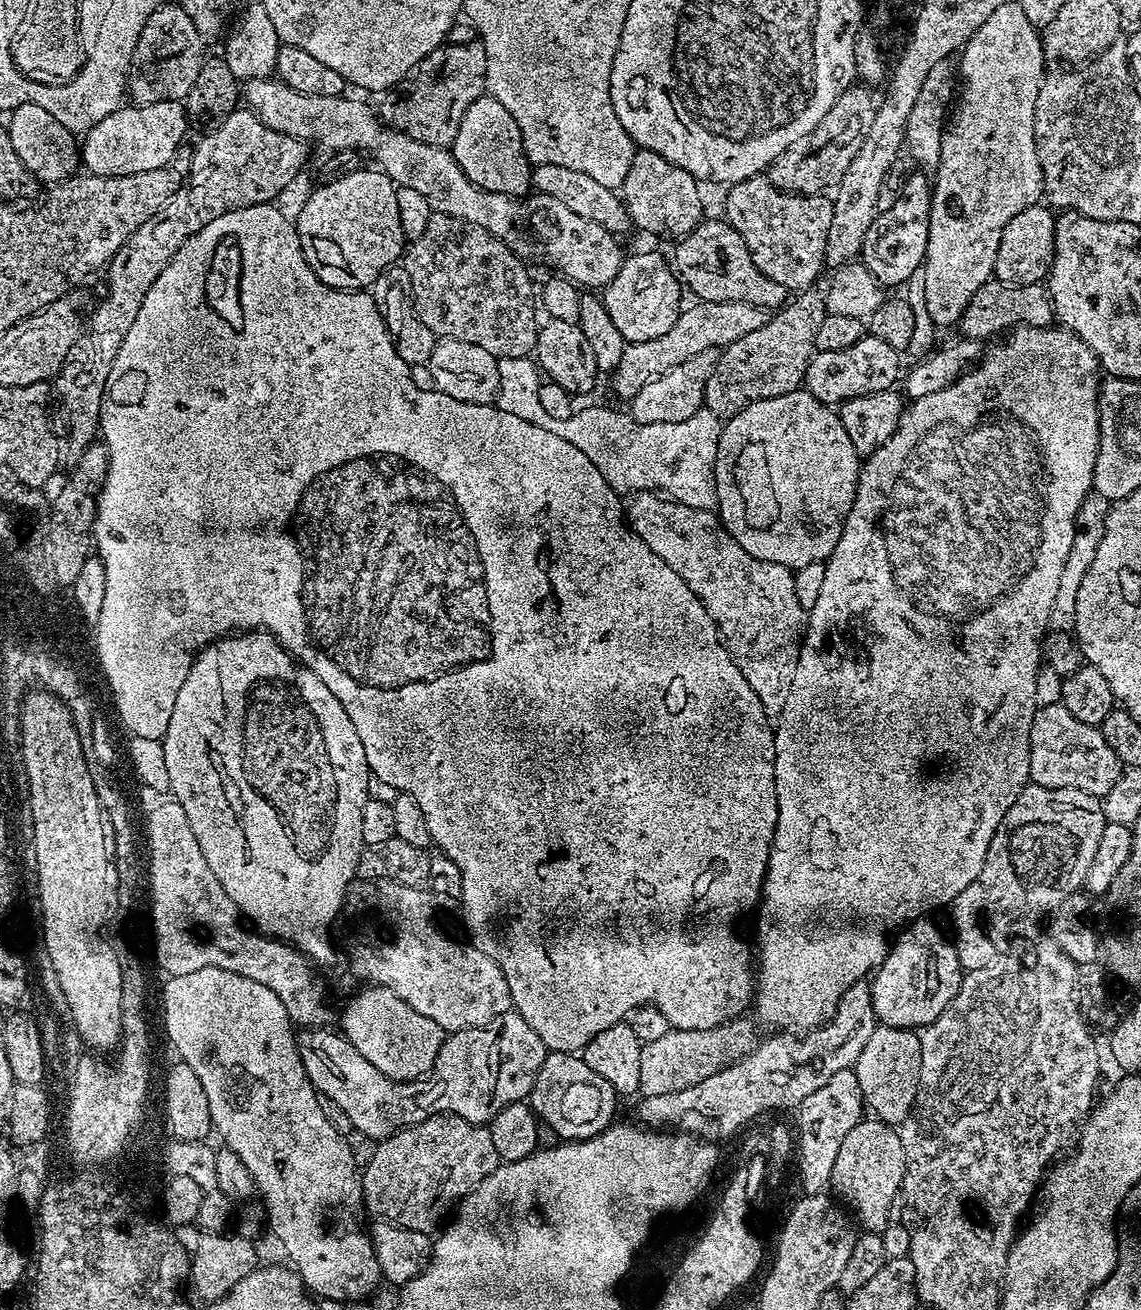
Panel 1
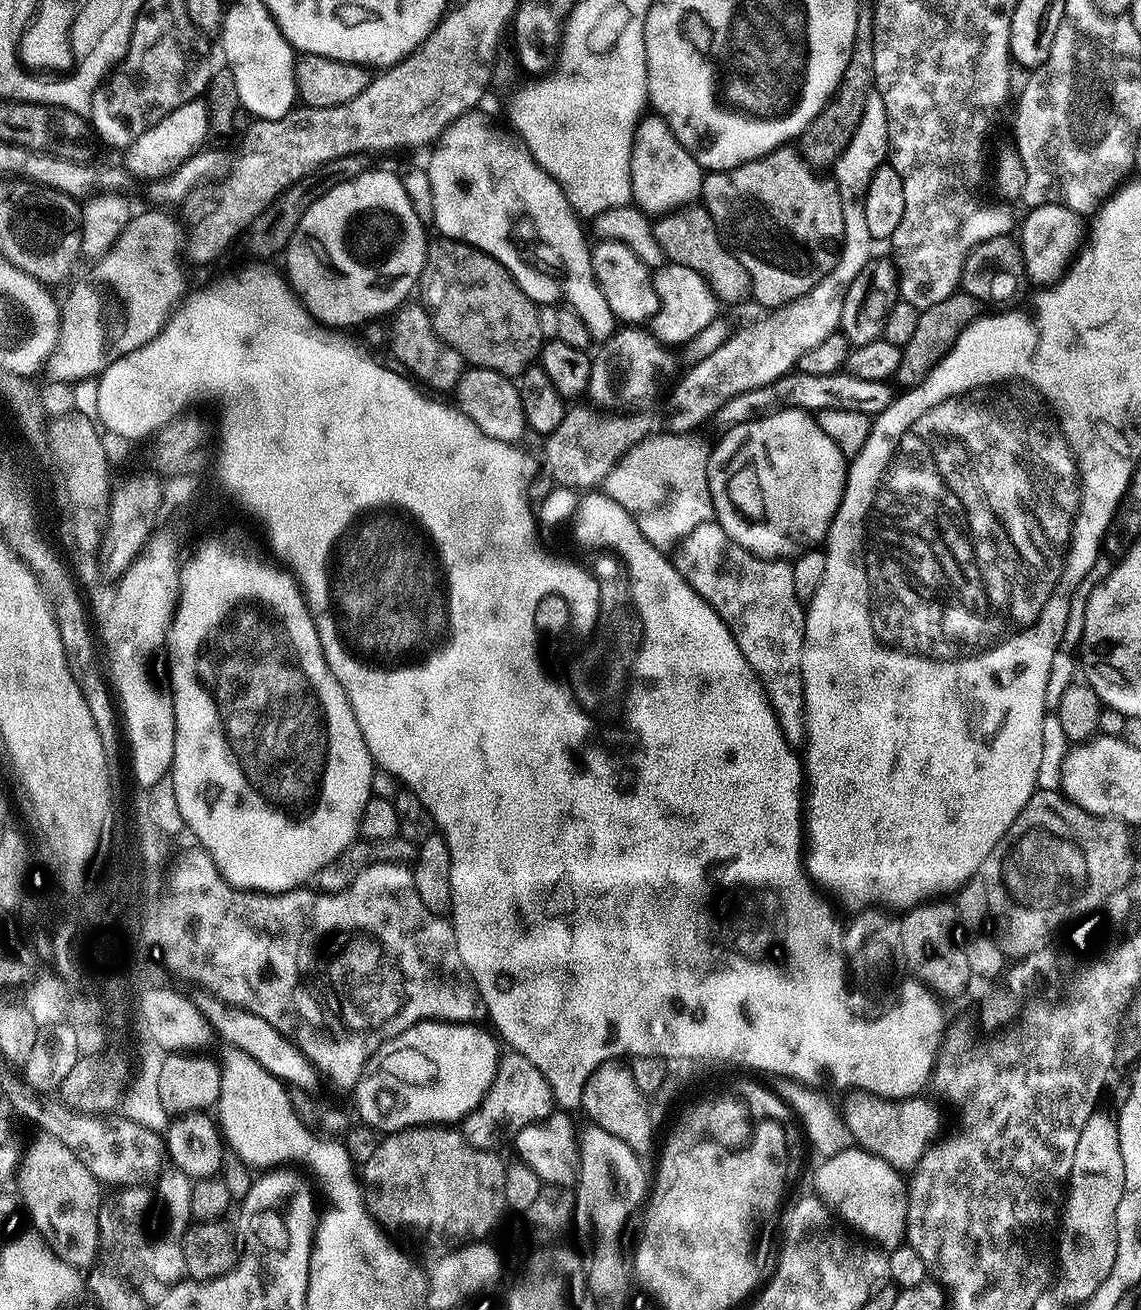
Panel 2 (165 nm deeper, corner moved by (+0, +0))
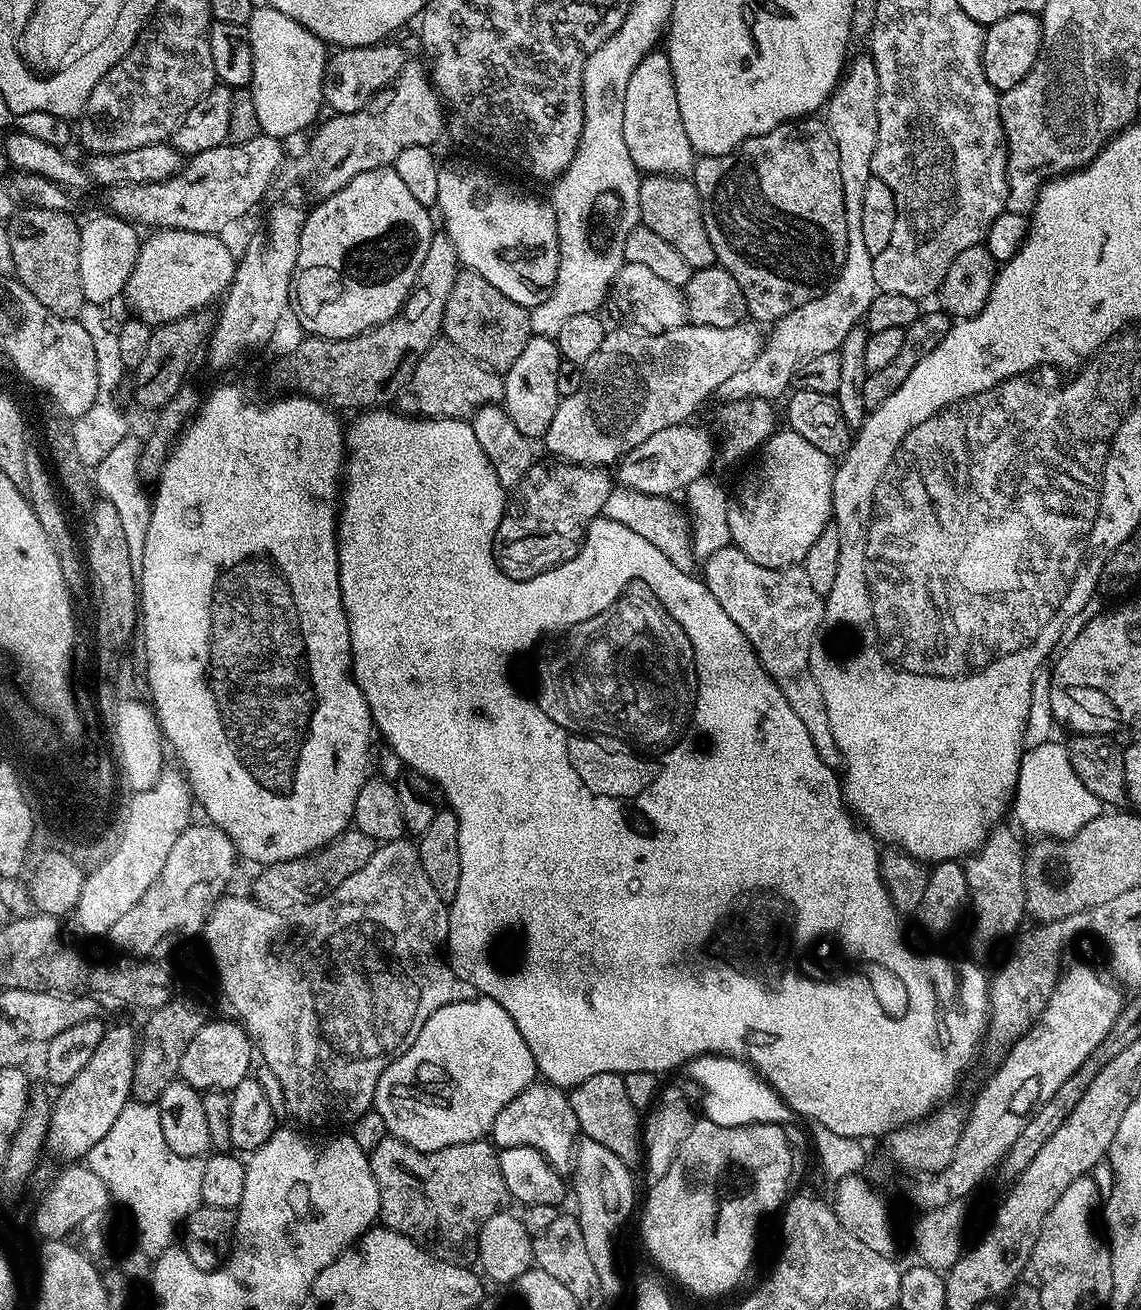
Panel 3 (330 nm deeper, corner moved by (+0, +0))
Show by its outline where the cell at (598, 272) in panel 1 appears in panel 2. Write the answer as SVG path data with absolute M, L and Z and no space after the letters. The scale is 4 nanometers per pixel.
M597 239L591 250L594 278L617 321L624 326L640 326L651 321L658 308L658 296L654 294L652 281L653 269L646 267L642 258L638 258L630 246L622 246L622 242Z

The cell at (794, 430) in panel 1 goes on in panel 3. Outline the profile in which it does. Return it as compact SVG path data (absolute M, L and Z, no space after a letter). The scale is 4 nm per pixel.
M777 430L762 445L764 457L756 464L756 469L740 484L740 493L735 493L734 503L728 510L732 544L758 566L767 568L790 568L803 565L806 550L814 546L818 534L833 519L832 477L834 475L833 457L822 454L818 446L810 446L802 434L791 430Z

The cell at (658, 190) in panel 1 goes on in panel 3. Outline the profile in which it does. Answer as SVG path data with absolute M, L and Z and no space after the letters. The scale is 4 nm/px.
M667 51L647 52L642 62L638 62L634 74L630 74L630 83L626 85L626 102L622 106L622 138L626 138L626 150L630 150L630 158L634 158L641 173L687 177L693 171L698 156L692 151L690 138L686 138L686 126L682 126L682 114L678 110L678 94L674 90Z

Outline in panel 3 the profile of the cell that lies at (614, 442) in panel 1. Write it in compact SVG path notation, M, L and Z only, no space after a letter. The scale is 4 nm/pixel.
M622 486L613 487L611 494L604 503L602 513L608 520L621 522L622 525L646 539L650 545L657 547L678 570L691 573L696 563L692 550L691 524L687 513L665 496L644 495Z

